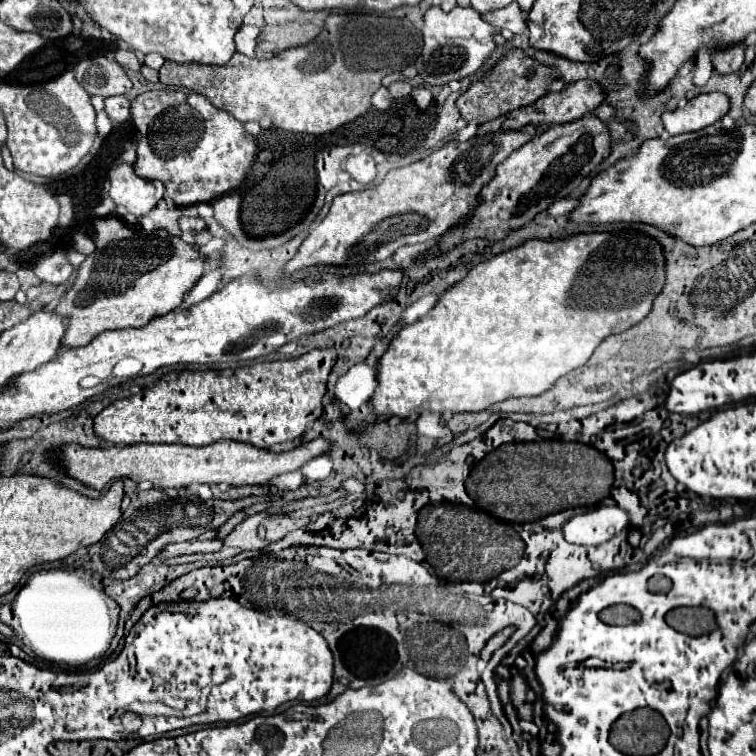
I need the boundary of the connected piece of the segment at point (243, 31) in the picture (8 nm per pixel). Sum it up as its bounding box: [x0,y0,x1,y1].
[236,25,260,57]

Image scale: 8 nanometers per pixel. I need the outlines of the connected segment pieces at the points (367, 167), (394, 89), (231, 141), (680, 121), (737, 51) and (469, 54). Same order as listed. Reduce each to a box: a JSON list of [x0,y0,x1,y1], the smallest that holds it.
[[344,151,376,185],[388,81,412,99],[130,91,258,207],[662,93,730,135],[712,45,744,75],[416,7,498,85]]

